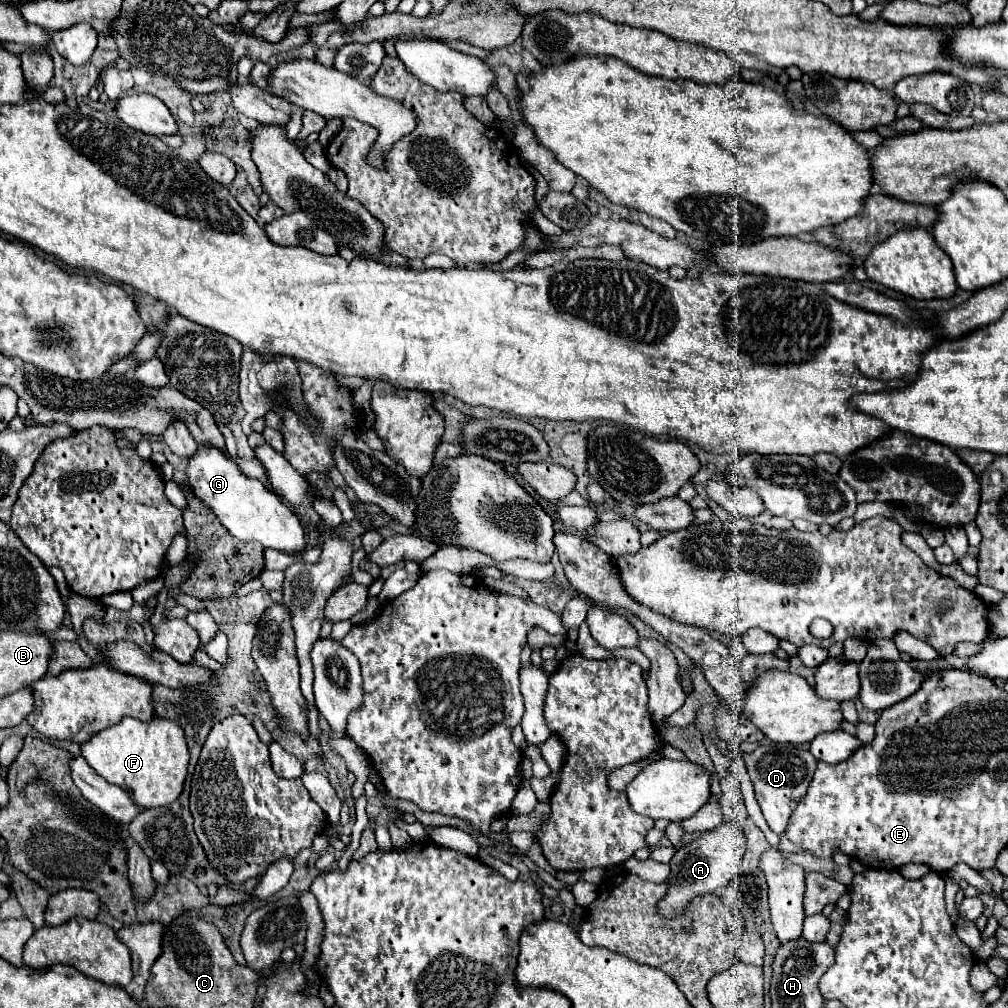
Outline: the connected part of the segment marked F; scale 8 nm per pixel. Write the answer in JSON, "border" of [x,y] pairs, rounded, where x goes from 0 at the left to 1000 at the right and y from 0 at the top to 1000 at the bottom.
{"border":[[[125,710],[117,718],[95,728],[89,736],[83,736],[81,750],[101,772],[123,780],[123,784],[127,784],[141,802],[171,798],[181,786],[188,754],[181,720],[163,710],[151,710],[149,716]]]}

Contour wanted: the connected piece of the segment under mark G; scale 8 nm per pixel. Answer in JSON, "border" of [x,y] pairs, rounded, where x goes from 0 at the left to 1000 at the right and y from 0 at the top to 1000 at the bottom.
{"border":[[[210,442],[196,444],[192,454],[188,454],[187,480],[190,482],[192,490],[212,506],[220,522],[224,522],[234,534],[254,536],[262,544],[272,544],[290,552],[302,548],[304,528],[300,524],[298,514],[290,510],[290,506],[272,488],[264,486],[262,480],[242,474],[236,462],[226,456],[220,446],[214,446]]]}

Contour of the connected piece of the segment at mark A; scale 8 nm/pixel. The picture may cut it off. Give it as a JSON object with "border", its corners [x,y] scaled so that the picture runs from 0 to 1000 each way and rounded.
{"border":[[[718,812],[718,815],[702,825],[698,825],[696,829],[692,829],[690,833],[679,837],[671,849],[665,853],[665,861],[667,867],[663,871],[663,887],[659,893],[655,893],[655,909],[665,911],[665,909],[673,909],[679,905],[679,901],[683,899],[683,895],[694,887],[710,887],[714,885],[718,879],[722,879],[722,875],[731,869],[734,865],[736,857],[736,847],[740,843],[740,823],[734,815],[730,813],[722,813]]]}

